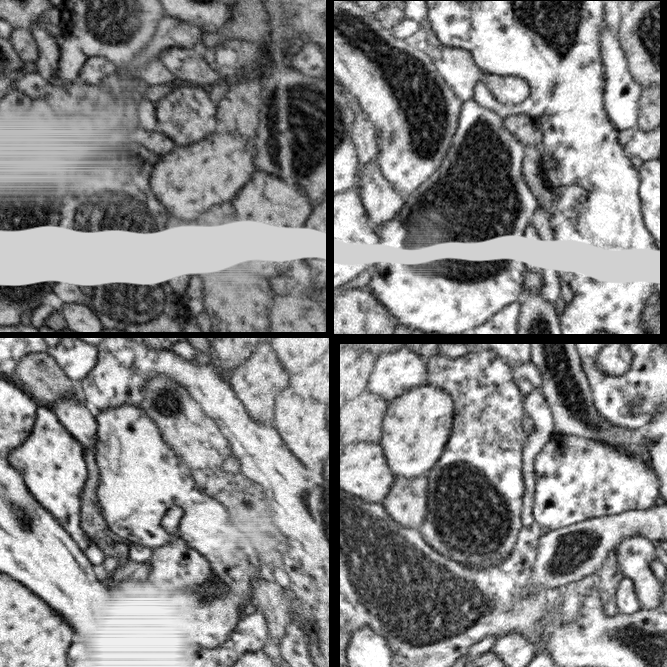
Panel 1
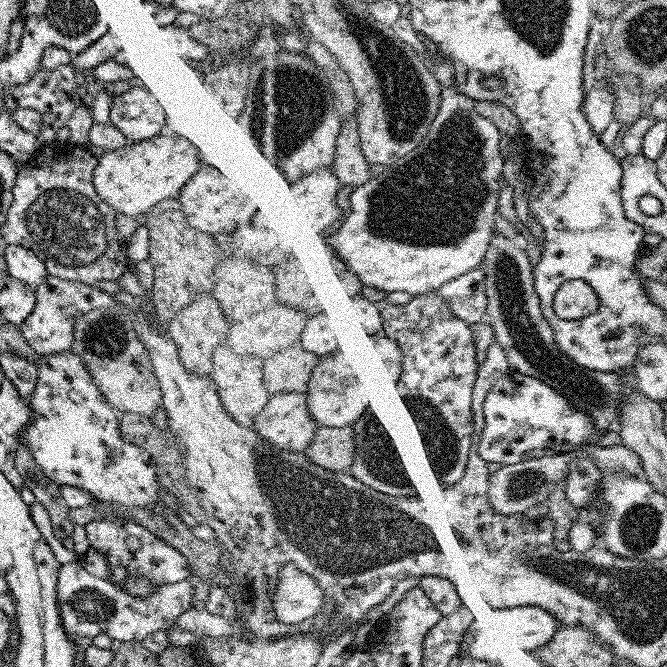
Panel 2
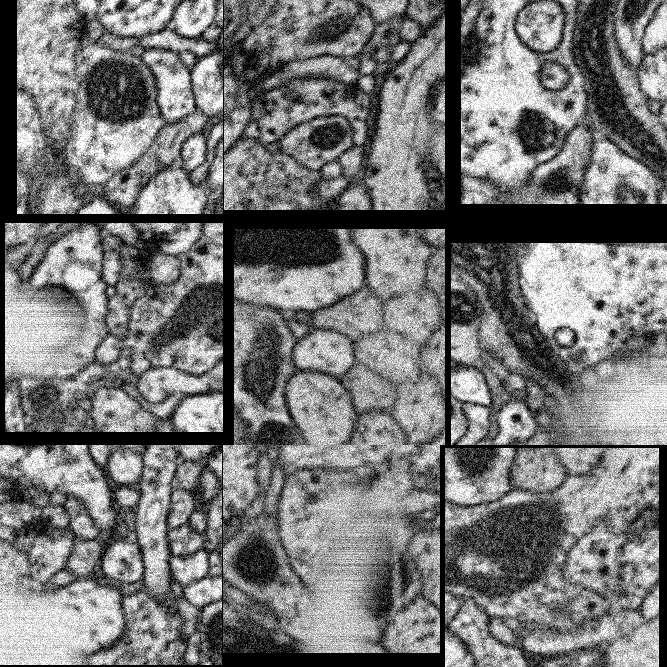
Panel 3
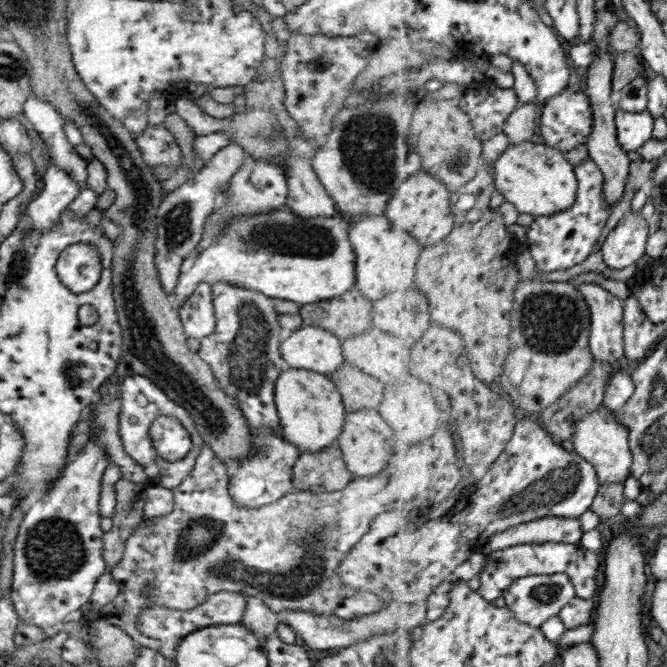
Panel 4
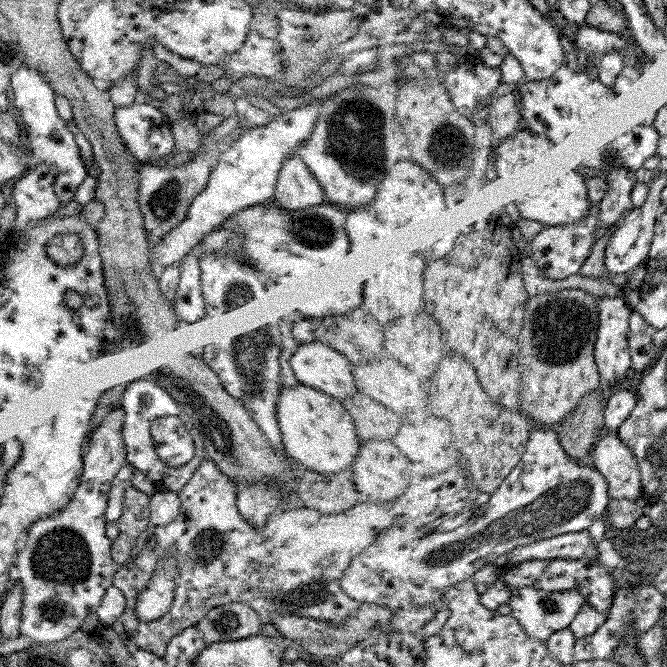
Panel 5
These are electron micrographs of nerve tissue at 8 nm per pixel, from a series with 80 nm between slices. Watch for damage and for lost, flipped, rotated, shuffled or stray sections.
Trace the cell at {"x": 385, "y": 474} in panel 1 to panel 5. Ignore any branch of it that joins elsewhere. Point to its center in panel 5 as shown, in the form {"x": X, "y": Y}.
{"x": 379, "y": 474}

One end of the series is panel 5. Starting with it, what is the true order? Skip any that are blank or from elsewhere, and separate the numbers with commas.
5, 4, 3, 2, 1

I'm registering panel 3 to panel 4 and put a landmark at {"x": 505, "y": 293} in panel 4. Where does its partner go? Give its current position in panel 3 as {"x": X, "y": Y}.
{"x": 76, "y": 62}

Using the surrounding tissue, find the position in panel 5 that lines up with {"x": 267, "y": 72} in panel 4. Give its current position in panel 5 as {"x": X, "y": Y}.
{"x": 256, "y": 52}

